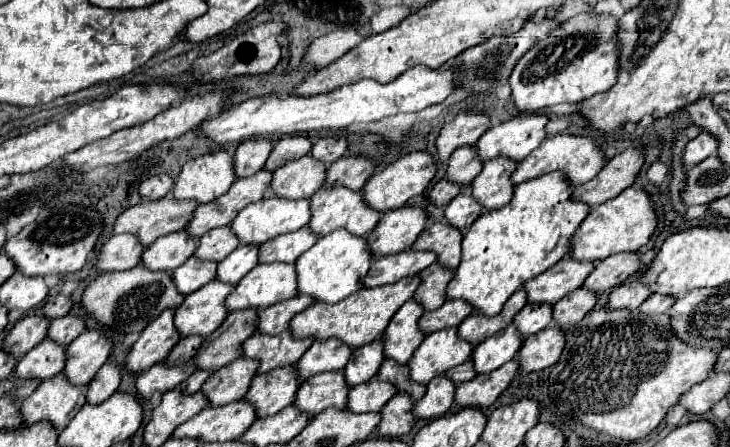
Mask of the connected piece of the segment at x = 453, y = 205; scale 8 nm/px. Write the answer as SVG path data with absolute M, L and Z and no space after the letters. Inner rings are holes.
M459 194L445 208L445 218L451 226L455 226L459 230L465 230L481 216L481 212L483 212L483 206L473 196Z

